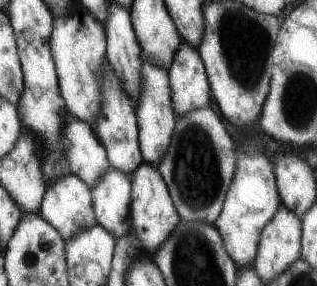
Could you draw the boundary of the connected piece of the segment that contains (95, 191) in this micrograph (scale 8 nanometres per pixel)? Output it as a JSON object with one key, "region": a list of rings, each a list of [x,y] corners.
{"region":[[[112,167],[89,188],[96,223],[115,239],[126,236],[131,227],[130,189],[128,176]]]}

